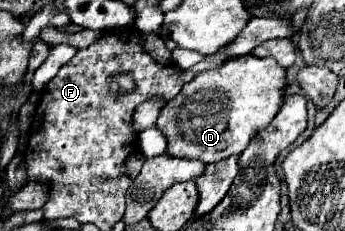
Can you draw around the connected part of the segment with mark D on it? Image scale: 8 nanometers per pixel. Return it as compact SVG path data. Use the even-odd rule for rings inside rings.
M238 56L228 58L224 64L220 64L214 70L198 74L192 82L184 84L180 94L172 98L160 112L156 128L166 136L166 154L176 158L188 158L188 160L202 160L204 164L218 162L228 158L230 154L240 154L250 140L264 130L274 114L278 112L278 106L284 98L286 88L286 68L278 66L272 58L256 58L256 56Z

